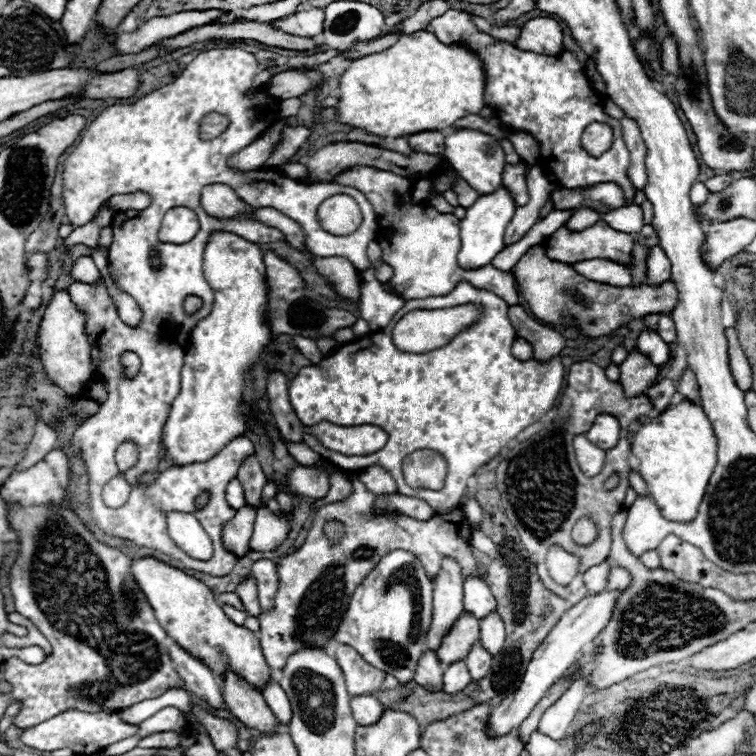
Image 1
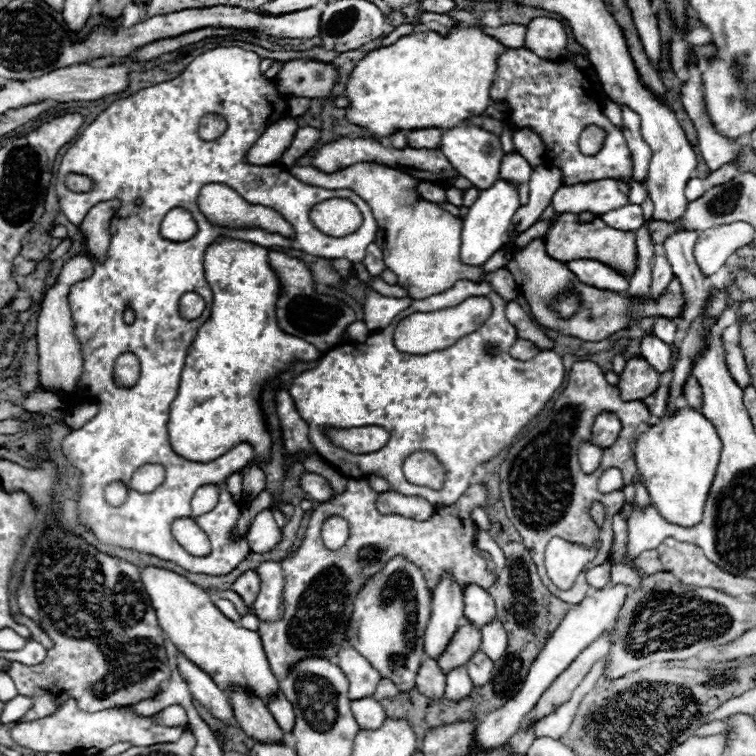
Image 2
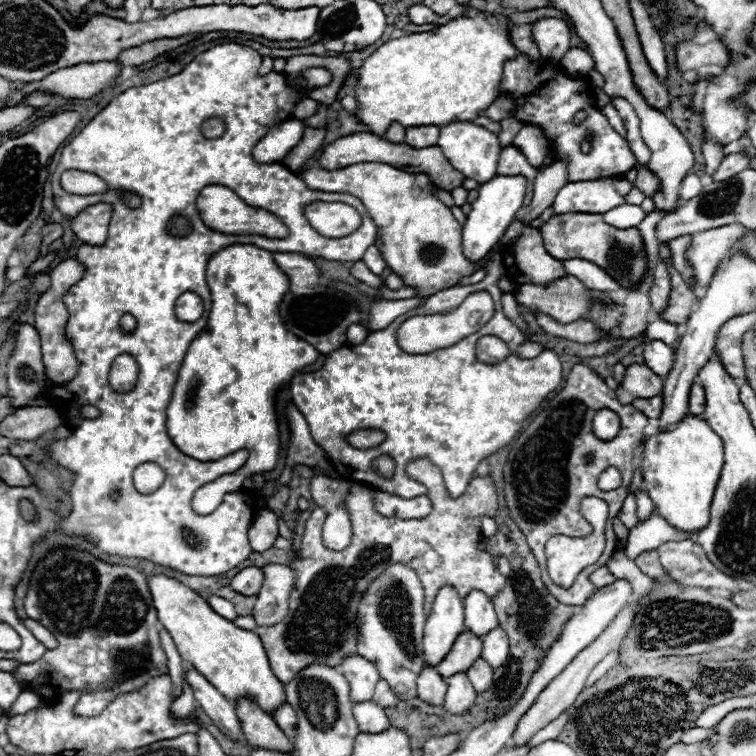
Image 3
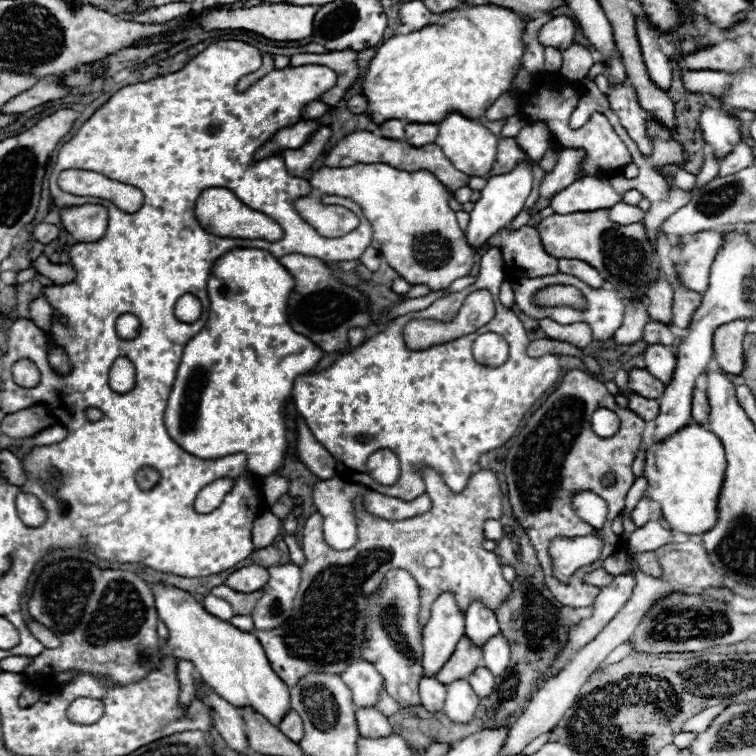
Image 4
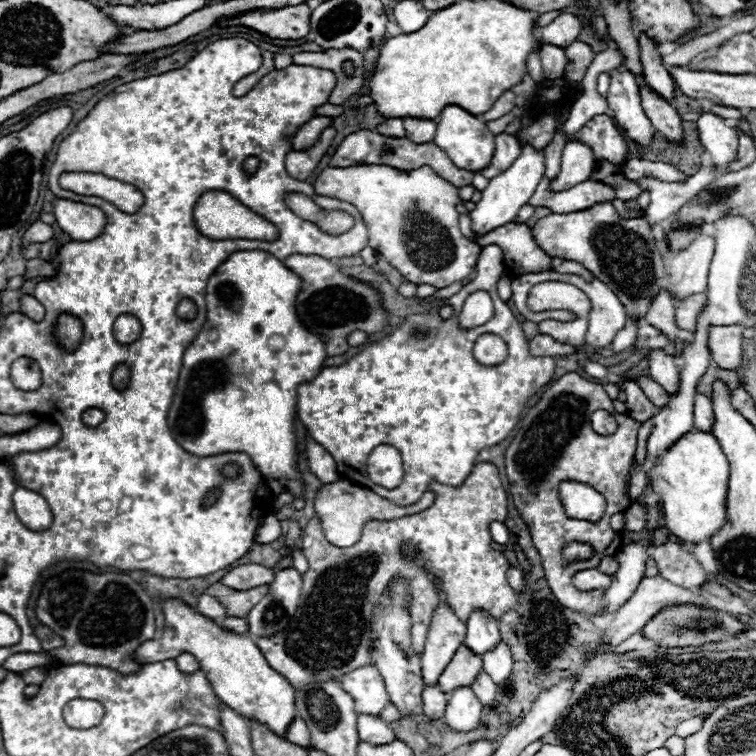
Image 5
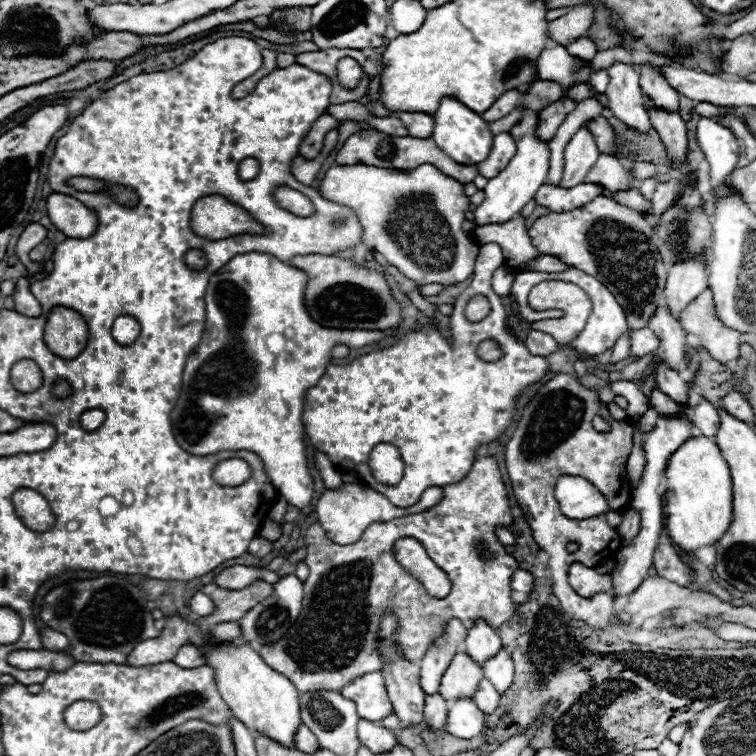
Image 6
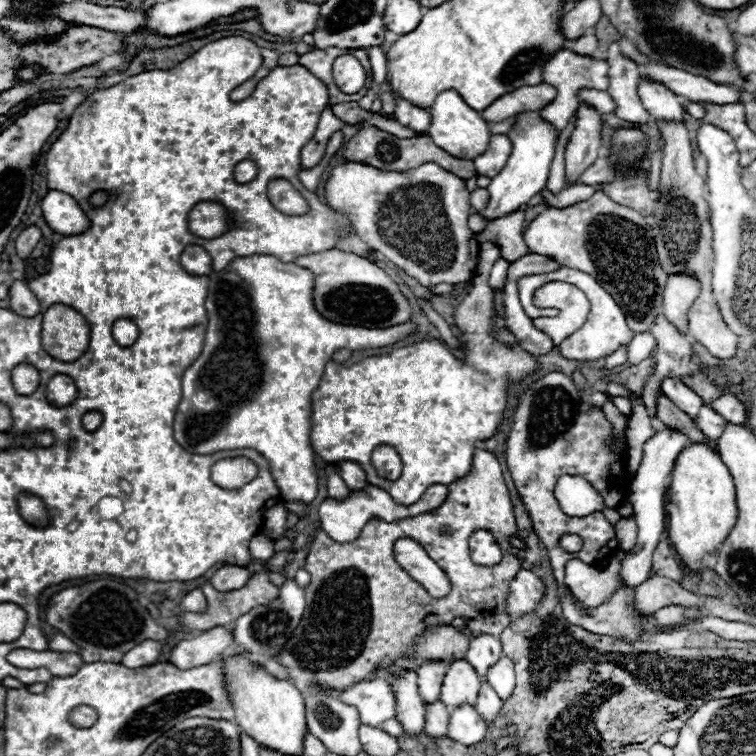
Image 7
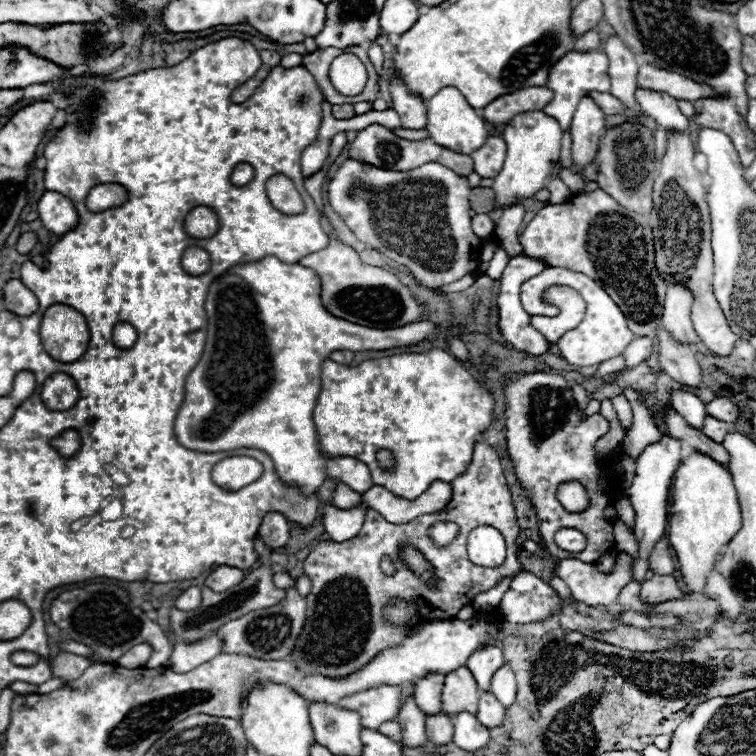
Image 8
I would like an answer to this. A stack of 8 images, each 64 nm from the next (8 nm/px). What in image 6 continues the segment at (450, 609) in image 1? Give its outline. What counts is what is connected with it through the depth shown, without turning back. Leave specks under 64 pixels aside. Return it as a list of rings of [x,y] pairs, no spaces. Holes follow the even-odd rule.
[[[450,618],[444,634],[438,636],[432,646],[426,650],[426,656],[420,662],[420,682],[426,694],[434,694],[438,692],[440,686],[440,678],[446,672],[448,664],[452,662],[454,654],[458,652],[460,644],[466,638],[466,626],[458,620],[458,618]]]

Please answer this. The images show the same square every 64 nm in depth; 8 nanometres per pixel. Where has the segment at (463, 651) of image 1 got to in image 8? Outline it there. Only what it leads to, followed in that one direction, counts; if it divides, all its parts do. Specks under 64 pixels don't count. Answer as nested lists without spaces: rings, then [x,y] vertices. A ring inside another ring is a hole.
[[[466,666],[446,674],[442,688],[442,710],[446,714],[456,714],[458,710],[468,710],[476,714],[478,710],[478,684]]]

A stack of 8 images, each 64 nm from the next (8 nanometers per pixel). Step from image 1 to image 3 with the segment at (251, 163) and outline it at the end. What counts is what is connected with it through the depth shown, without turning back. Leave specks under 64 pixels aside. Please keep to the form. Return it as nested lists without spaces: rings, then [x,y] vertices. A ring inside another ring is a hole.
[[[296,118],[270,128],[268,134],[256,144],[252,158],[262,164],[264,162],[280,162],[300,142],[302,132],[304,132],[304,124]]]

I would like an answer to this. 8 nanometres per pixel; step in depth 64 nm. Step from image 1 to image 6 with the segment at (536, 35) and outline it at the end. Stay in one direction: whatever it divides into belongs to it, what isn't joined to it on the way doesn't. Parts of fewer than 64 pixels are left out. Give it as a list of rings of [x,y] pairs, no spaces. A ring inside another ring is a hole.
[[[588,4],[574,6],[568,14],[560,16],[548,24],[548,38],[562,46],[572,44],[574,40],[578,40],[586,34],[586,30],[592,24],[592,14],[594,14],[594,10]]]

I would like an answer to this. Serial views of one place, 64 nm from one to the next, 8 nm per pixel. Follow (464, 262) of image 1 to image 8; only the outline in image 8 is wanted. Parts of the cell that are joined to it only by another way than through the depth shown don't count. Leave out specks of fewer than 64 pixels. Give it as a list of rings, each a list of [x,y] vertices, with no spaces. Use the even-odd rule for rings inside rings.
[[[536,110],[518,114],[514,120],[510,120],[506,130],[502,132],[502,138],[506,140],[508,152],[500,174],[490,186],[494,190],[496,200],[494,210],[504,210],[508,206],[514,206],[518,200],[532,198],[538,190],[546,186],[546,178],[550,176],[556,160],[560,158],[562,130],[554,118],[548,118],[542,110]]]

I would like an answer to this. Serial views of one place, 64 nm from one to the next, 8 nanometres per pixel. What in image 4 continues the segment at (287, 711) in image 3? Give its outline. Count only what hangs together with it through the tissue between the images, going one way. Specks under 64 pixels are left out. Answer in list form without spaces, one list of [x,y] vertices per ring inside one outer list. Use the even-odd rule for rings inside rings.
[[[290,710],[284,718],[282,718],[282,722],[280,722],[280,730],[284,730],[284,734],[288,736],[288,738],[292,738],[292,742],[300,742],[300,738],[302,738],[302,722],[300,722],[300,716],[294,712],[294,710]]]

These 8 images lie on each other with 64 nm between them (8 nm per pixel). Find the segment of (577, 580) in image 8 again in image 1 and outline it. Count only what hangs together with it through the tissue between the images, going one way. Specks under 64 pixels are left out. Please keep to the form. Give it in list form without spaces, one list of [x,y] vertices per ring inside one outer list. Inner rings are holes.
[[[602,562],[600,566],[592,566],[590,570],[586,570],[584,572],[584,584],[586,584],[586,588],[592,594],[604,592],[606,584],[608,584],[608,572],[610,572],[610,566],[606,562]]]

